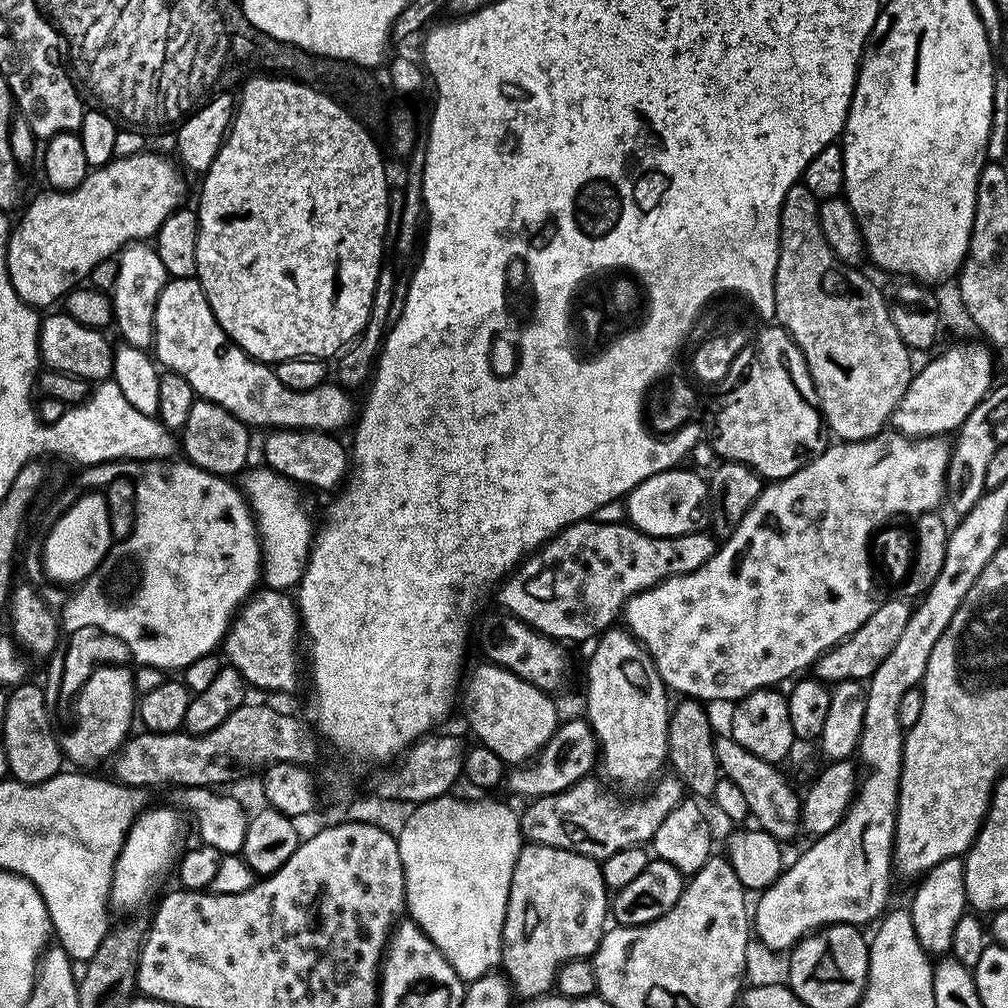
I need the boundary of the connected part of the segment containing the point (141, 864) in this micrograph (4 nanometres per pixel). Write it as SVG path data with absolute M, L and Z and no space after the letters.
M147 807L125 834L124 844L113 868L112 888L109 890L110 908L113 913L136 912L152 895L155 897L161 891L160 883L170 876L186 847L185 817L173 808L159 807Z

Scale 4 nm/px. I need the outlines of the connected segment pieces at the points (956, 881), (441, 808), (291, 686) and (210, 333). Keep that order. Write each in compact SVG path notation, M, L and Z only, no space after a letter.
M948 856L942 862L935 864L930 871L923 873L920 882L916 893L912 896L912 904L910 903L914 934L926 953L947 953L952 946L954 926L958 918L966 914L966 909L969 907L963 859L958 856Z
M455 795L439 796L411 809L408 821L398 831L398 850L404 867L404 902L411 923L417 924L454 966L460 979L471 982L489 975L501 963L506 906L514 862L522 847L517 809L500 800L455 800Z
M267 586L253 592L232 617L232 625L224 636L222 656L240 671L245 685L252 687L253 684L264 692L294 691L300 684L300 664L302 668L302 625L295 599L287 591L279 592Z
M169 279L168 285L158 294L158 306L154 314L154 356L161 369L182 374L186 382L190 382L197 397L209 400L234 414L244 424L253 429L275 430L278 428L309 428L315 432L335 433L335 428L344 428L353 423L354 408L352 412L352 400L347 391L335 382L325 382L314 390L299 392L290 390L278 382L278 374L275 367L263 364L261 360L255 360L247 356L242 349L218 326L214 318L214 310L210 310L210 302L202 290L200 281Z

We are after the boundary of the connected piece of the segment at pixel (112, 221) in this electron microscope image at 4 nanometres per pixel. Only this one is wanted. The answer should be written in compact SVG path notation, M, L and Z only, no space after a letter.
M151 150L116 156L104 167L91 169L88 177L74 190L43 190L33 200L31 197L23 209L24 217L17 224L15 221L8 237L8 273L18 298L37 310L51 309L55 300L56 303L63 301L73 288L83 285L98 262L113 259L121 248L133 242L155 237L162 222L166 222L173 210L185 203L184 195L188 192L185 173L181 165L172 160Z

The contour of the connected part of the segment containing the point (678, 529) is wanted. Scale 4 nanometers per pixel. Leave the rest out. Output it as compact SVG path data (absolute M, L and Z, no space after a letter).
M684 466L669 468L666 472L659 472L650 478L646 478L634 490L629 492L626 497L626 520L632 527L637 528L639 532L644 532L648 536L681 536L697 531L696 511L700 507L709 503L708 498L708 480L705 479L699 471L691 470L687 472Z

